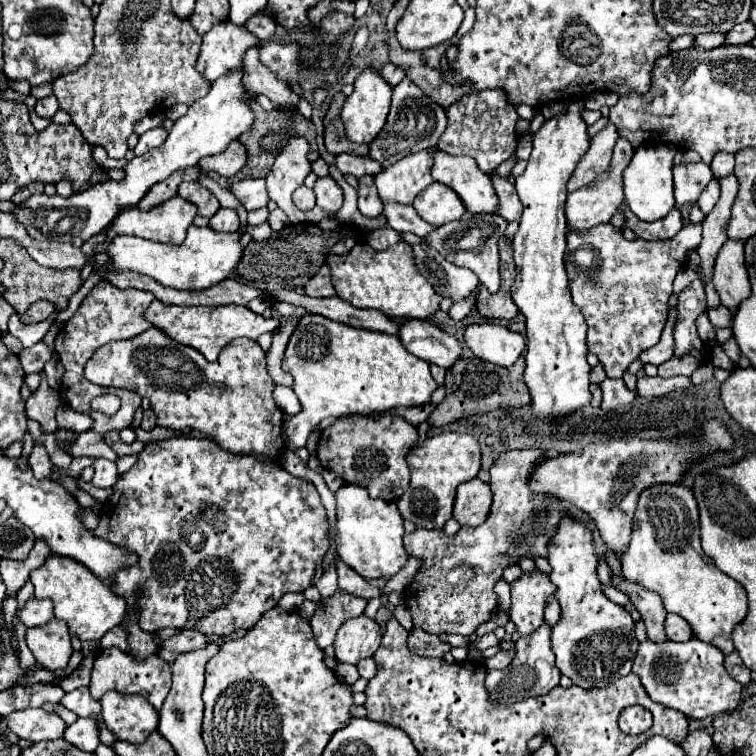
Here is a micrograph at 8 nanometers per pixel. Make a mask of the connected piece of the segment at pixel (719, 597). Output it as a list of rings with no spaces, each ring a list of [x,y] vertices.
[[[661,484],[641,494],[633,520],[633,540],[621,556],[621,568],[627,580],[657,592],[667,612],[679,614],[689,622],[695,638],[717,646],[723,654],[733,652],[731,632],[747,615],[747,593],[739,582],[705,562],[699,538],[697,500],[689,488]]]

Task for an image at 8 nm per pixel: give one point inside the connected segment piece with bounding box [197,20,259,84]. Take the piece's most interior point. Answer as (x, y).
(224, 46)

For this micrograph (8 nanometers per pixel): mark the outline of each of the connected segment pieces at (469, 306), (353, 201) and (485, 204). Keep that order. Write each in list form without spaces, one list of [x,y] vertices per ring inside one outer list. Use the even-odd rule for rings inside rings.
[[[471,294],[467,300],[463,300],[463,302],[455,302],[451,308],[449,308],[449,318],[453,318],[453,320],[463,320],[471,310],[473,310],[473,306],[475,306],[475,294]]]
[[[329,164],[329,175],[333,177],[342,188],[344,196],[343,206],[335,214],[335,219],[341,223],[366,227],[371,231],[388,226],[387,219],[383,215],[371,219],[363,216],[359,212],[357,207],[357,190],[345,181],[344,175],[336,166]]]
[[[435,154],[433,178],[457,192],[471,214],[497,214],[497,194],[489,174],[481,172],[469,156]]]

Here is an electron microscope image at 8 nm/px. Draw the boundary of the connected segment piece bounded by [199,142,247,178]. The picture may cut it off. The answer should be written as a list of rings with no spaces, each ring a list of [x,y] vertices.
[[[231,142],[231,146],[225,148],[221,154],[215,154],[213,158],[201,158],[199,166],[203,172],[215,170],[221,176],[231,178],[245,166],[245,160],[247,160],[245,146],[241,142]]]

